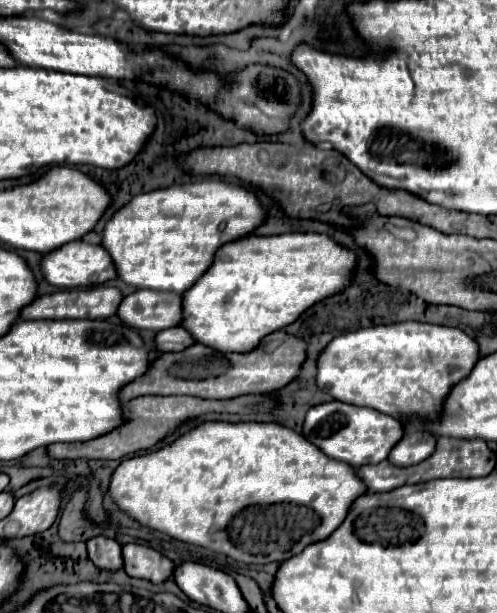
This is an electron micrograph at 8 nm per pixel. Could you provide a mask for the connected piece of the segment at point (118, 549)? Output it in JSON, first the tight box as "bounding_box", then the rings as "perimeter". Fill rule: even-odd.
{"bounding_box":[88,536,122,570],"perimeter":[[[96,536],[88,542],[90,560],[102,570],[122,570],[122,546],[116,540]]]}

